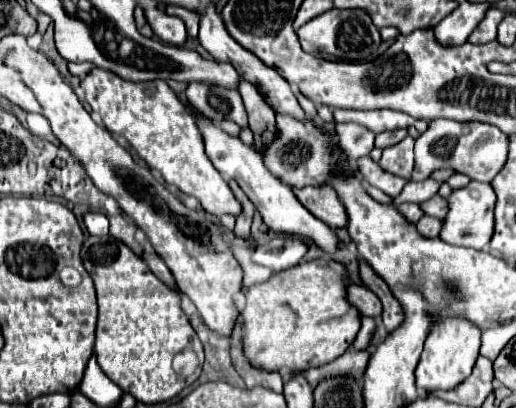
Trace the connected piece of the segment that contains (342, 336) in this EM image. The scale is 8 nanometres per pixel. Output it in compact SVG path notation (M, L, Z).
M314 259L244 289L246 307L240 317L244 321L242 351L248 363L262 371L306 371L340 357L360 329L360 313L346 301L344 279L340 263Z

